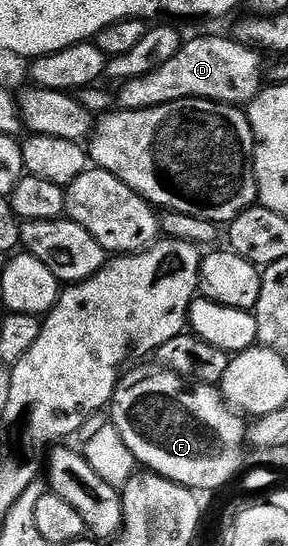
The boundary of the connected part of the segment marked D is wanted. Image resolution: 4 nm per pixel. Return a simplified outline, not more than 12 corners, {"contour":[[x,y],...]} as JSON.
{"contour":[[230,38],[183,41],[123,81],[118,110],[201,100],[245,107],[263,55]]}

